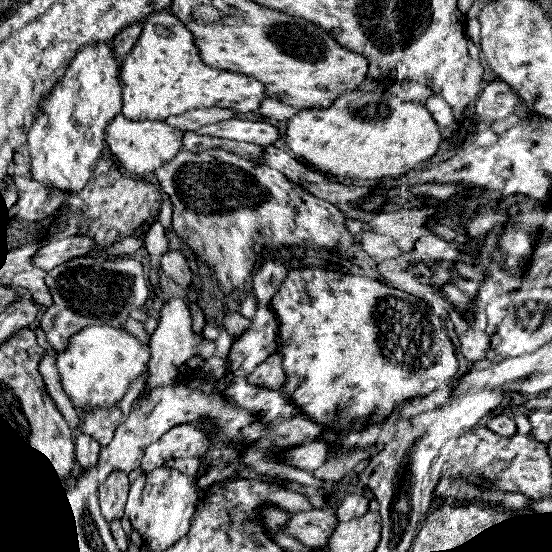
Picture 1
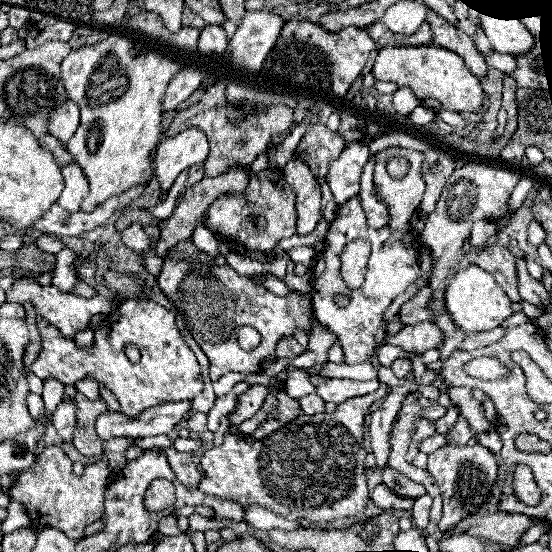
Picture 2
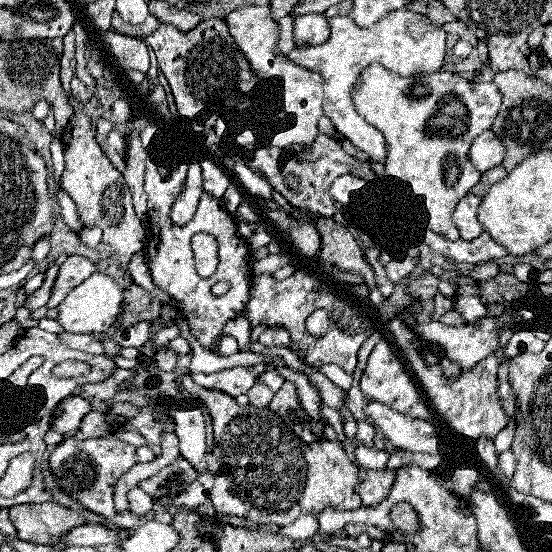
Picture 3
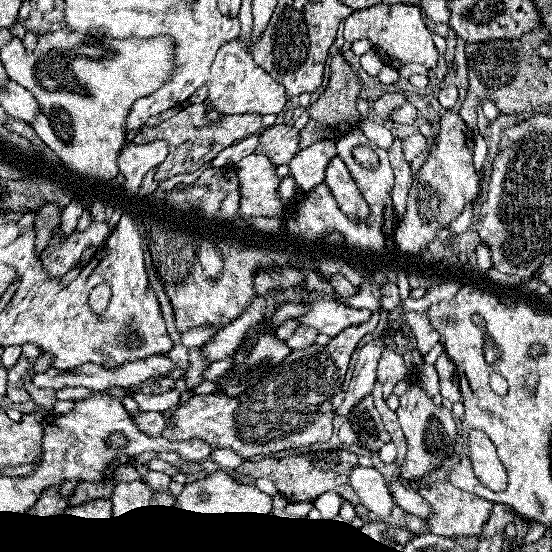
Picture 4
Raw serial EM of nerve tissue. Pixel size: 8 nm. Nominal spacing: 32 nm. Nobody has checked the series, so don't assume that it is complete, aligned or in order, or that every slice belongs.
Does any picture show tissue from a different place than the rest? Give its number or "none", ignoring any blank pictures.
1

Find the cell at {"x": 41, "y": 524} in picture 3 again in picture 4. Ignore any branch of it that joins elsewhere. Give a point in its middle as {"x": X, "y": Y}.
{"x": 456, "y": 511}

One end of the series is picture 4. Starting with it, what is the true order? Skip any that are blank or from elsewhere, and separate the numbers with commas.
4, 3, 2

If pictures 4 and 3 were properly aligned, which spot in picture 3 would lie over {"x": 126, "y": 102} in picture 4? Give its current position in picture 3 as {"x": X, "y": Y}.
{"x": 391, "y": 140}

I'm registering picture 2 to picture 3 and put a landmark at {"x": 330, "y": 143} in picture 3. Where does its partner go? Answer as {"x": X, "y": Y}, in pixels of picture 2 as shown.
{"x": 214, "y": 91}

